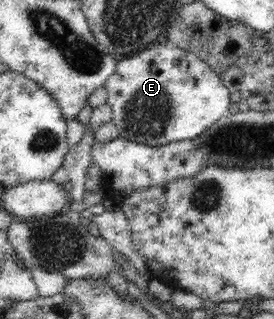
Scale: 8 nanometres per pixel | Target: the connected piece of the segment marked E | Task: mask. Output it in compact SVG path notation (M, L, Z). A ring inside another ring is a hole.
M161 40L147 47L141 53L123 57L117 63L115 74L105 82L106 103L112 108L112 123L126 140L139 142L147 146L165 146L171 142L185 142L197 138L209 126L225 114L229 114L229 93L221 78L195 54L189 54L181 48L175 48Z

